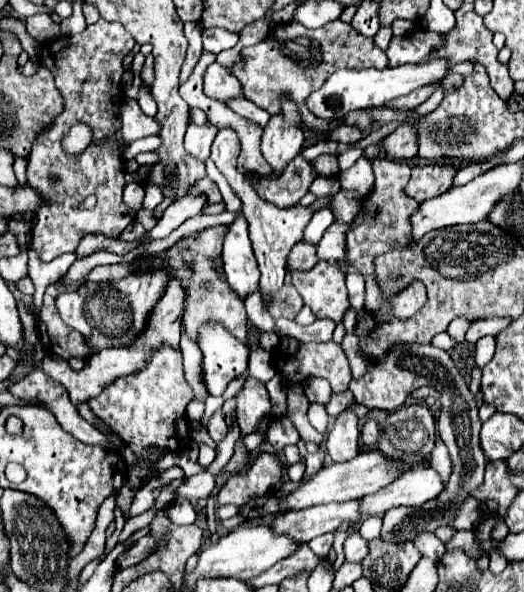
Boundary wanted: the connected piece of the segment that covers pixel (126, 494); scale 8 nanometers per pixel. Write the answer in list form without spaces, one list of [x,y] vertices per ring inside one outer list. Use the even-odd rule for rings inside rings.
[[[124,484],[124,486],[120,488],[118,496],[116,496],[116,502],[118,502],[118,506],[120,506],[120,510],[122,510],[124,516],[128,516],[128,508],[130,508],[132,500],[134,500],[134,492],[128,488],[128,484]]]

